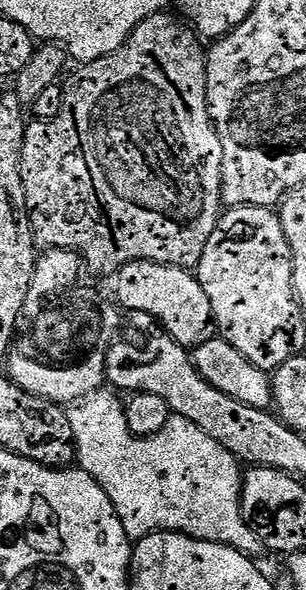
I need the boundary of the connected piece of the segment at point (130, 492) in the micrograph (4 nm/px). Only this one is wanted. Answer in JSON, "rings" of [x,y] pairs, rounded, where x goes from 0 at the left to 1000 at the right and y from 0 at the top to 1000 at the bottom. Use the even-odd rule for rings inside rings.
{"rings":[[[333,658],[229,686],[219,700],[239,734],[248,788],[281,797],[317,815],[324,827],[350,834],[363,854],[376,854],[389,881],[402,881],[415,908],[428,915],[458,915],[484,905],[562,902],[667,919],[775,915],[761,912],[781,910],[791,898],[778,885],[788,876],[791,785],[755,764],[676,739],[663,725],[624,719],[624,712],[608,708],[556,707],[533,732],[503,742],[448,742],[428,725],[415,725],[408,681],[379,673],[392,675],[366,659]]]}

